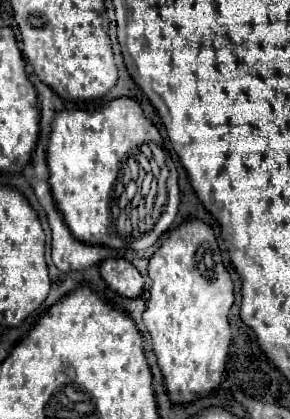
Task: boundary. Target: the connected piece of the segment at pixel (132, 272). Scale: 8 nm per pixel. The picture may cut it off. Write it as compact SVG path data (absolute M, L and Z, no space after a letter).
M104 259L100 263L100 275L114 291L118 291L124 297L138 297L142 293L144 279L128 259Z

